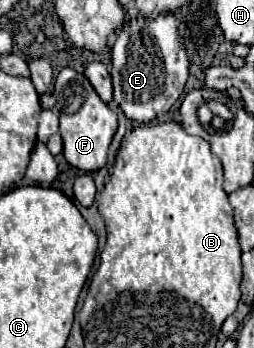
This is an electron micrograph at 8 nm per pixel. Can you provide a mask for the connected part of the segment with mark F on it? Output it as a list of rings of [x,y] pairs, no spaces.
[[[74,68],[60,70],[60,74],[54,80],[54,90],[42,96],[42,106],[58,112],[60,116],[60,134],[64,140],[66,162],[84,172],[98,172],[106,164],[106,152],[118,128],[118,118],[100,100],[90,80]]]

